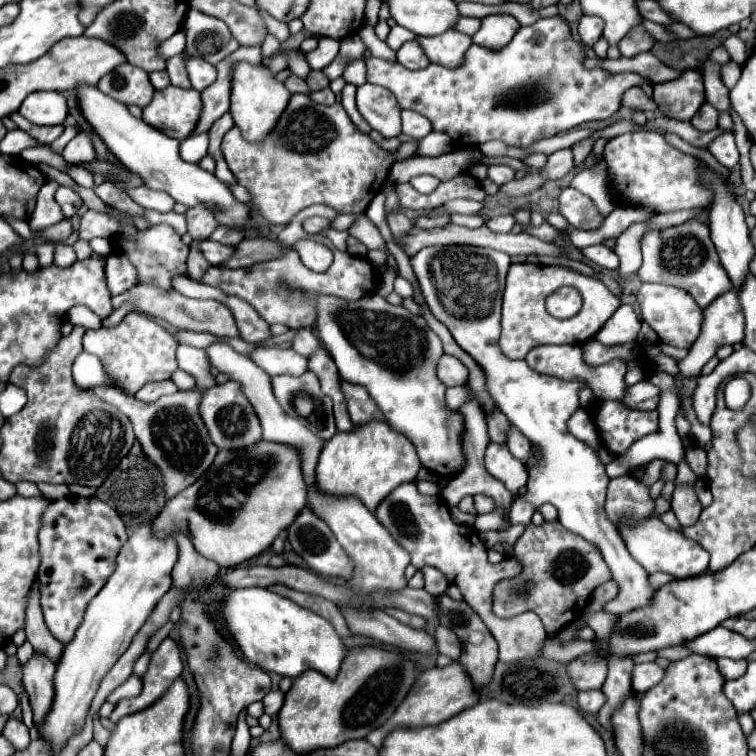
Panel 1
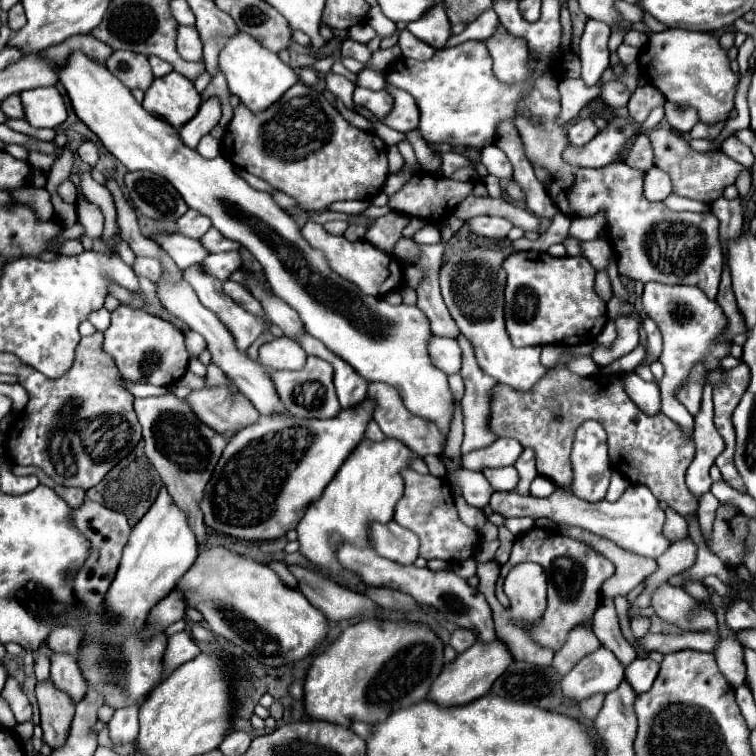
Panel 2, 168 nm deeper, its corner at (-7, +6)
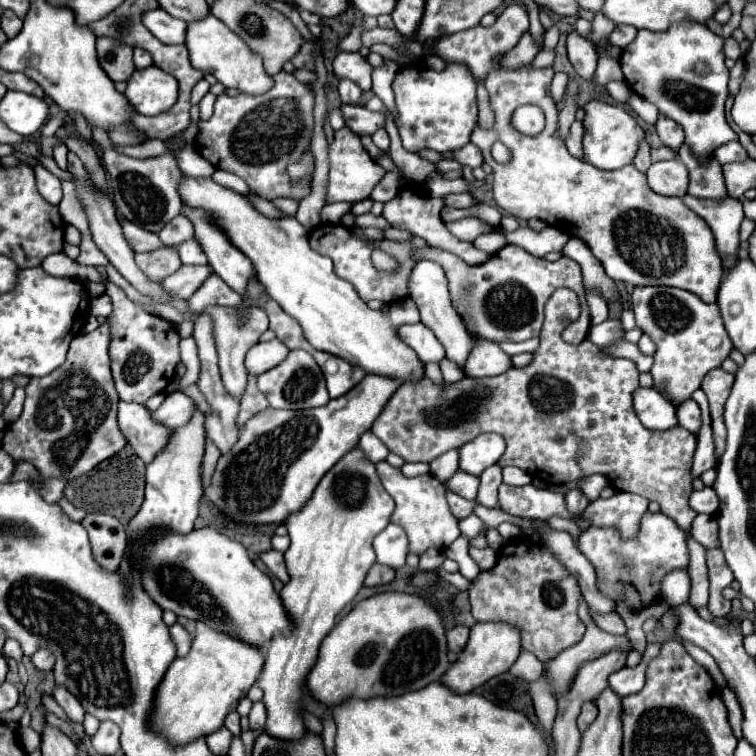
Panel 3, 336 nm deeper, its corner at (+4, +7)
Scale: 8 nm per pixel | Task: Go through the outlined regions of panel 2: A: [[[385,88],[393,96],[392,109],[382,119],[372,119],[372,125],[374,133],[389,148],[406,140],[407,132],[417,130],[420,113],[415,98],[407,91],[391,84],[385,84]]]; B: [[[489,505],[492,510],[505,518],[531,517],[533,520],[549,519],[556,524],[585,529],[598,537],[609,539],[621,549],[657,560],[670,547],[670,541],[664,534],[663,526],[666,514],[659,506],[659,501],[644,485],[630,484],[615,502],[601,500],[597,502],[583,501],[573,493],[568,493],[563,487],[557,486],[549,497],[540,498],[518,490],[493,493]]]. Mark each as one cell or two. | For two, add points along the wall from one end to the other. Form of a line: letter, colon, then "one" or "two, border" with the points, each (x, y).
A: two, border (377, 119), (391, 128), (405, 134)
B: one

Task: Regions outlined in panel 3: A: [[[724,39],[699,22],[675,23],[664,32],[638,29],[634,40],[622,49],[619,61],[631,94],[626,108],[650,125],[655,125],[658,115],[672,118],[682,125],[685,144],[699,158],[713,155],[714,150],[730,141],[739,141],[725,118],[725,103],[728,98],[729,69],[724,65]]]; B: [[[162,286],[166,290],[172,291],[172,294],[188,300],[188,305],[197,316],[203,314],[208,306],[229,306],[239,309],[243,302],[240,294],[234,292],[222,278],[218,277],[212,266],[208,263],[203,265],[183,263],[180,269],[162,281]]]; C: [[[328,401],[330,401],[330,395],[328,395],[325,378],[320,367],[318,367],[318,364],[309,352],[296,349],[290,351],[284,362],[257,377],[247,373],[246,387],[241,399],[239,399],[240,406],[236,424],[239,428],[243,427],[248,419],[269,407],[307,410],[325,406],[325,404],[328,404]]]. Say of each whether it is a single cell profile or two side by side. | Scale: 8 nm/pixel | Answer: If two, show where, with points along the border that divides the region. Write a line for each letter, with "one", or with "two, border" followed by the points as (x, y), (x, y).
A: two, border (632, 92), (647, 99), (659, 113)
B: two, border (215, 273), (212, 273), (191, 294), (188, 300)
C: two, border (257, 377), (256, 387), (266, 398), (269, 406)

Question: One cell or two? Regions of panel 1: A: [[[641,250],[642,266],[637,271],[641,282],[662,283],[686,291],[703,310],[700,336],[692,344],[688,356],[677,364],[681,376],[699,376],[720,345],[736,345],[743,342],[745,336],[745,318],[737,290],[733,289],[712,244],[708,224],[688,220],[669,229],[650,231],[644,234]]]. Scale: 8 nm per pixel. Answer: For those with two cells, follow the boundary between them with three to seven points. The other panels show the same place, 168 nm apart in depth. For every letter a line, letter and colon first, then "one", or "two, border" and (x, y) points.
A: two, border (732, 288), (721, 293), (703, 310)

